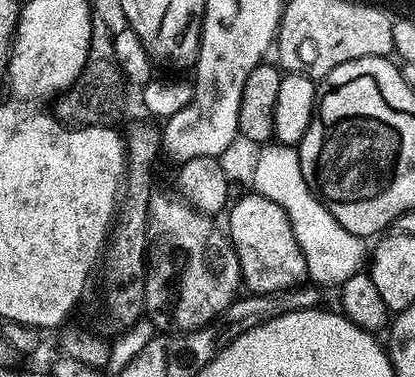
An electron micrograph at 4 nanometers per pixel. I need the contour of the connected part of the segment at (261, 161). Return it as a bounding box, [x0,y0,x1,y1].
[253,143,368,287]

